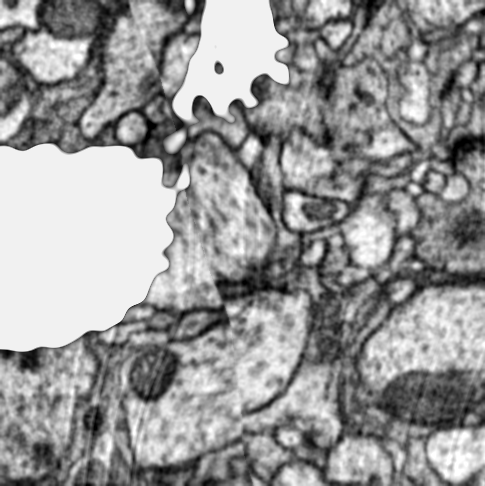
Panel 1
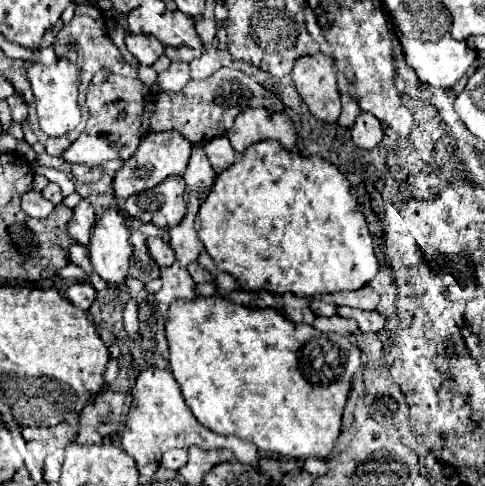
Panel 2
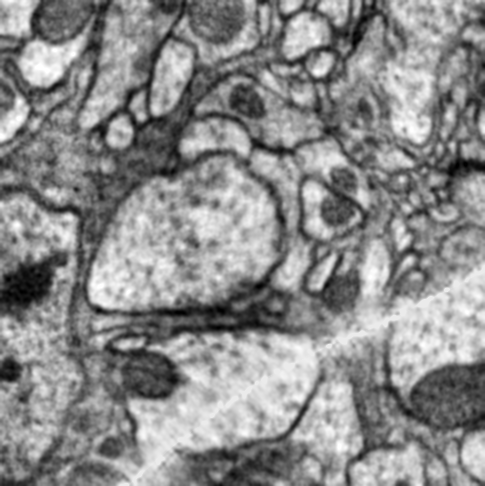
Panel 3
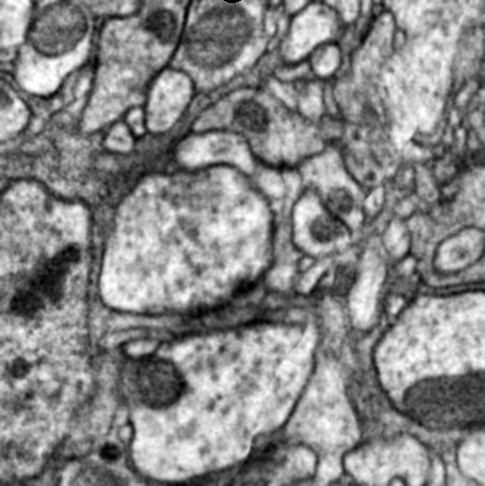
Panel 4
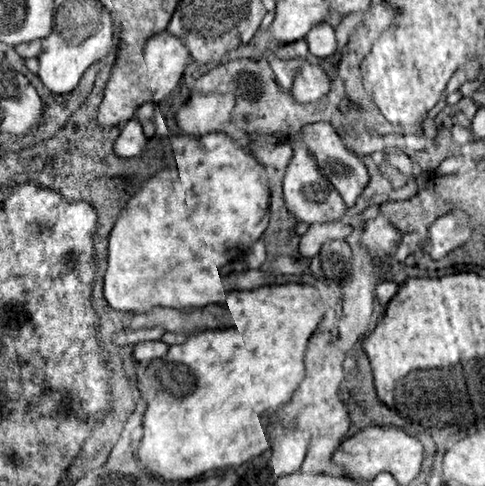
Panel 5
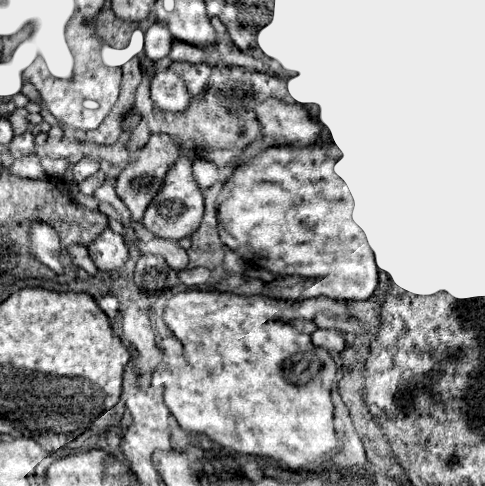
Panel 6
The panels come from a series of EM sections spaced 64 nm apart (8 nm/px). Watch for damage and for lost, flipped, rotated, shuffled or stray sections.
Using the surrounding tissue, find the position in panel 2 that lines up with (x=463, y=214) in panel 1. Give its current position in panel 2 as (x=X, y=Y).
(x=27, y=227)

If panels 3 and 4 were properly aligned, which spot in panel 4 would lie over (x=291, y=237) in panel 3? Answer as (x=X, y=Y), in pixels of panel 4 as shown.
(x=282, y=245)

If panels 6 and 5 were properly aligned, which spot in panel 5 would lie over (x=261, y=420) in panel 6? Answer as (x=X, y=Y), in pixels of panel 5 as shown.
(x=219, y=430)

